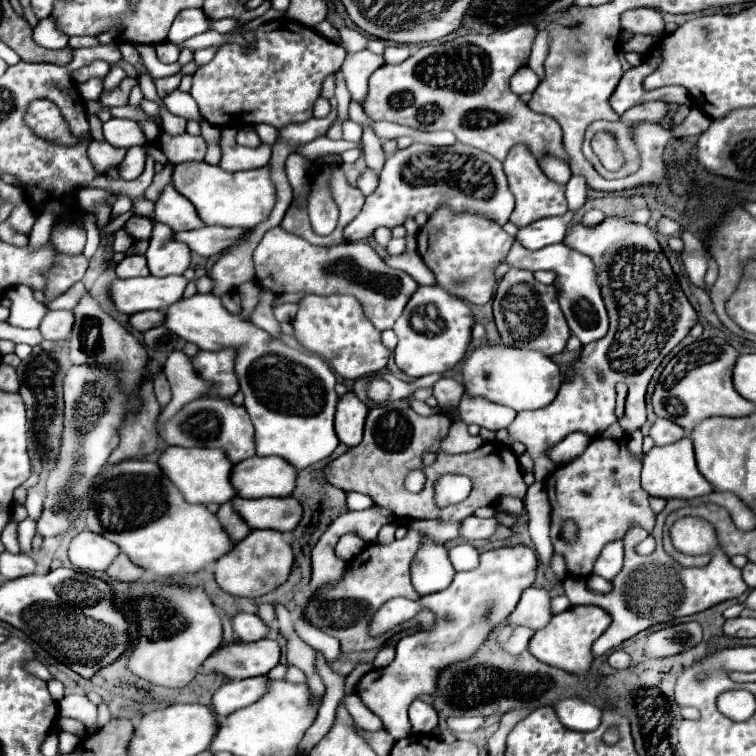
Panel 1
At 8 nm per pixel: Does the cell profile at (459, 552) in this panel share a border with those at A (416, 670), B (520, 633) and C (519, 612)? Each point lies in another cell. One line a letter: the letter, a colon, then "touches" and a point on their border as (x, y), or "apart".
A: touches (474, 567)
B: apart
C: apart

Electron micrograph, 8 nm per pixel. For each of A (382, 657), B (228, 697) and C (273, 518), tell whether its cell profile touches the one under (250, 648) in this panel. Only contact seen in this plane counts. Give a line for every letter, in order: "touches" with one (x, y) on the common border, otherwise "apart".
A: apart
B: touches (246, 677)
C: apart

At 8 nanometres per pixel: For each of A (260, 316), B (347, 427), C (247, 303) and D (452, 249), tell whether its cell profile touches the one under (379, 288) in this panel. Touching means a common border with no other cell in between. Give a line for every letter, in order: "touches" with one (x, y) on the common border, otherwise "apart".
A: touches (269, 291)
B: apart
C: touches (258, 285)
D: apart

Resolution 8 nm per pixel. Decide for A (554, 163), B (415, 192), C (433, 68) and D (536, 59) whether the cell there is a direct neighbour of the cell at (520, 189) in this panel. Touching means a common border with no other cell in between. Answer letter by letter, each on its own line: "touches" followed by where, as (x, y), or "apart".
A: touches (546, 175)
B: touches (509, 189)
C: touches (524, 146)
D: apart

